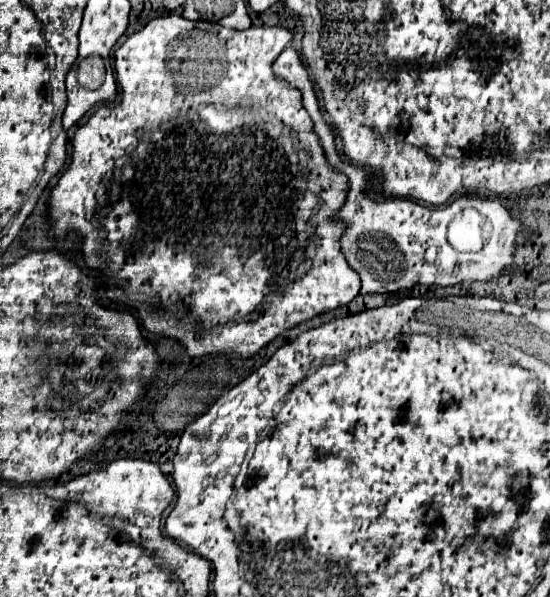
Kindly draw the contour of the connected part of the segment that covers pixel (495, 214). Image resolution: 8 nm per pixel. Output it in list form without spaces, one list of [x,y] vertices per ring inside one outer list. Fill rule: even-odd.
[[[288,47],[284,49],[278,59],[272,65],[272,71],[276,77],[284,79],[286,83],[294,85],[298,91],[302,91],[304,97],[304,109],[308,111],[310,119],[314,121],[314,133],[320,139],[320,145],[324,149],[326,161],[338,169],[342,175],[348,177],[348,197],[342,205],[342,209],[336,213],[336,221],[342,221],[346,225],[342,233],[342,253],[348,261],[348,265],[358,271],[362,279],[362,293],[394,293],[400,289],[408,289],[416,283],[424,285],[454,285],[460,281],[488,281],[496,277],[500,271],[512,267],[512,251],[516,243],[516,233],[522,229],[520,221],[514,219],[498,201],[490,199],[456,199],[452,205],[446,207],[424,207],[418,203],[412,203],[410,199],[390,198],[386,200],[374,200],[364,197],[366,177],[368,173],[360,167],[354,167],[350,163],[344,163],[336,151],[332,127],[322,119],[320,107],[310,83],[310,77],[298,57],[298,53]],[[474,207],[478,209],[492,225],[490,239],[484,243],[484,259],[470,259],[464,261],[464,255],[458,253],[446,239],[450,221],[462,213],[464,209]]]

